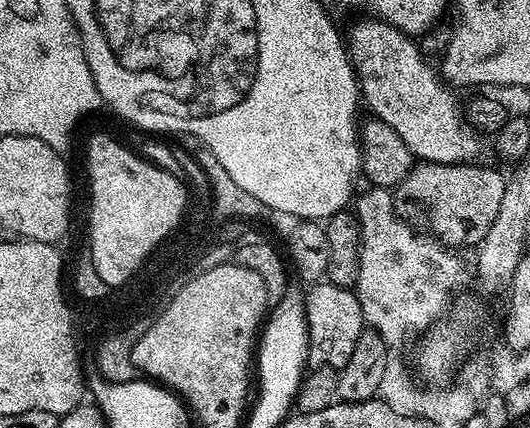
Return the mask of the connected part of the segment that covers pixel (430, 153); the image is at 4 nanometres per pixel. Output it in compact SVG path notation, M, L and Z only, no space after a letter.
M362 17L362 18L366 18L366 19L358 19L350 27L350 39L349 39L349 35L348 35L348 50L350 52L350 62L353 63L353 65L354 65L354 74L357 75L357 77L358 77L358 89L360 92L360 99L361 99L361 102L363 104L365 104L365 106L366 106L366 103L368 106L370 106L369 114L371 116L373 116L373 118L375 118L375 119L379 119L380 121L384 121L384 125L388 125L392 129L396 129L396 137L400 137L400 141L404 141L404 145L408 145L408 149L414 155L415 160L418 160L418 161L421 161L424 163L473 163L473 162L475 162L475 160L477 160L479 158L477 155L480 154L482 151L482 139L481 138L483 138L483 136L481 134L479 134L479 132L477 130L475 130L475 128L472 126L471 120L469 118L468 118L468 120L466 120L467 112L464 110L464 107L463 107L464 112L462 112L462 107L460 104L458 104L457 97L454 96L452 92L450 92L450 90L452 90L451 84L449 82L447 82L447 80L445 78L443 78L443 76L440 74L439 68L437 66L435 66L435 64L433 67L433 65L430 64L429 61L426 60L424 56L422 56L421 49L418 48L416 44L414 44L417 42L415 42L415 40L413 38L411 38L411 36L406 35L403 31L401 31L400 29L396 29L392 25L388 25L382 19L376 19L373 17Z

